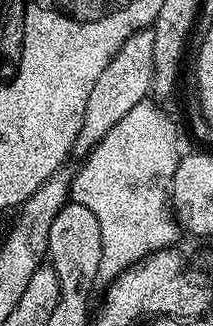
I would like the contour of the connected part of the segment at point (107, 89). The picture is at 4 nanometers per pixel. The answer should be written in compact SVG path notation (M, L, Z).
M147 27L130 34L126 42L122 42L118 54L110 58L110 66L106 66L98 82L94 82L94 90L90 90L90 98L86 98L86 114L82 118L82 126L76 139L74 152L77 157L87 156L93 146L106 138L110 126L114 126L118 118L123 118L129 110L134 110L134 106L149 99L153 74L154 34L151 27Z

